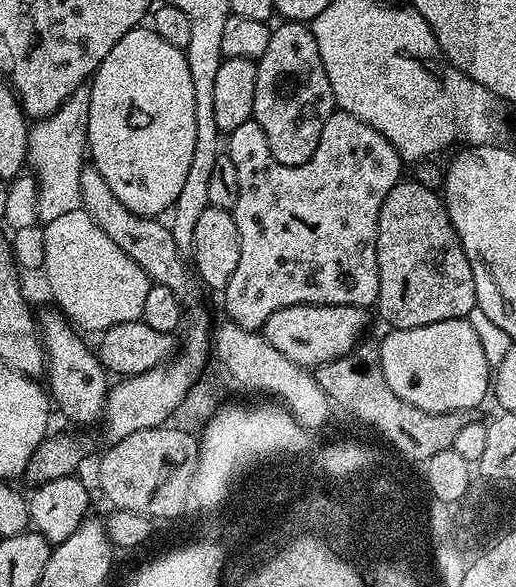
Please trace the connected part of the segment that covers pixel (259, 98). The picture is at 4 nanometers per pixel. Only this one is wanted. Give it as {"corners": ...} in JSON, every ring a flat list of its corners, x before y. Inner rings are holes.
{"corners":[[280,22,270,34,270,43,256,61,258,86,254,86,254,110,252,119,262,126,270,154,280,164,298,166,308,161,322,138,322,126,336,108,334,90,330,90,330,78,326,78,326,66,322,66,322,54,318,54,318,42,311,27,304,22]]}

